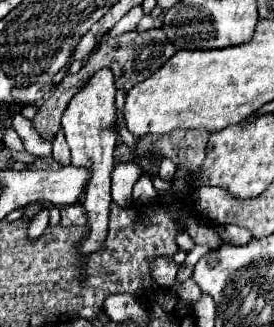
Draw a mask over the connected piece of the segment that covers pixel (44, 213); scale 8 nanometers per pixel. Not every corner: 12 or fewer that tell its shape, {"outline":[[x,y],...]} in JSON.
{"outline":[[43,208],[31,220],[29,236],[37,236],[49,224],[49,208]]}

